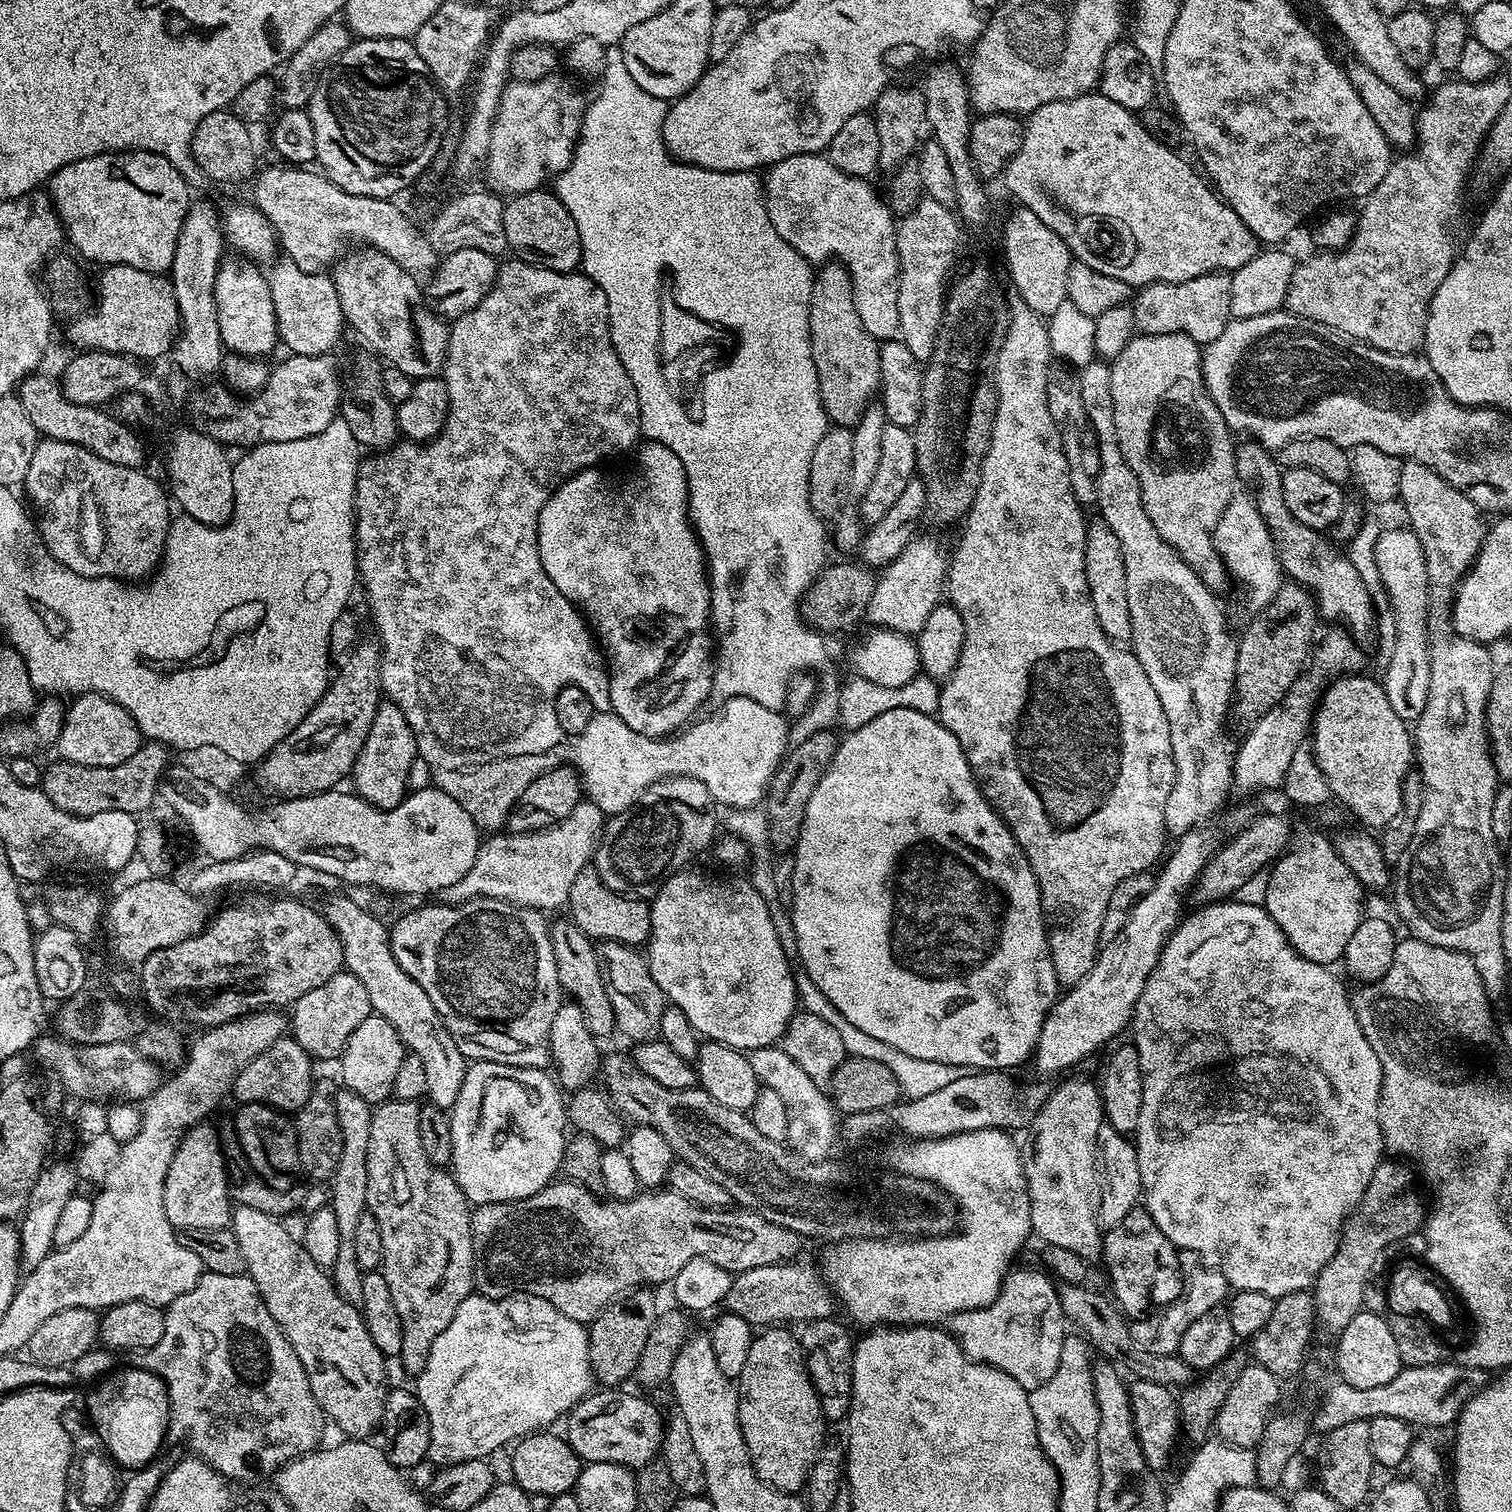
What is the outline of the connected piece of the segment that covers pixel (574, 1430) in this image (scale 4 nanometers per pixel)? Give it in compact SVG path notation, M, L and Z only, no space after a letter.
M596 1390L567 1413L566 1439L581 1461L610 1462L639 1470L657 1459L664 1442L665 1417L648 1400L624 1390Z

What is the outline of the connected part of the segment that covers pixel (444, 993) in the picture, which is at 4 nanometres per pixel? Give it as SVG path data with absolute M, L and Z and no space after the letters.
M479 896L461 904L446 904L443 902L424 904L421 908L416 908L413 912L408 912L405 916L398 917L396 925L391 925L392 953L398 962L398 966L402 966L402 970L406 970L406 974L410 974L410 978L414 978L414 982L418 982L418 986L422 986L422 990L426 990L426 995L429 996L430 1002L434 1002L434 1010L438 1010L446 1030L450 1030L458 1050L462 1050L462 1054L469 1061L485 1060L486 1062L498 1062L506 1066L543 1069L547 1069L552 1063L550 1025L554 1022L554 1014L558 1014L560 1009L562 989L558 982L558 966L554 962L550 924L549 921L544 921L540 916L543 915L535 908L520 908L518 905L511 904L505 900Z

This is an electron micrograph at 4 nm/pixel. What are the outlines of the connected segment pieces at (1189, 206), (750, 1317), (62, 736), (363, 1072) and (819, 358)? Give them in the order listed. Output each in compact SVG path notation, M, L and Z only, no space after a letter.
M1099 94L1075 96L1069 100L1055 100L1030 113L1024 124L1022 146L1018 146L1018 154L1014 154L1014 158L1010 158L1010 162L1004 167L1002 181L1004 180L1005 186L1008 187L1009 194L1016 199L1015 203L1038 214L1040 221L1050 226L1050 230L1054 230L1054 234L1058 234L1062 242L1066 242L1066 246L1079 263L1090 266L1102 274L1110 274L1110 278L1118 278L1133 289L1139 290L1145 284L1186 282L1190 278L1209 276L1212 272L1229 274L1236 272L1242 266L1246 266L1250 258L1256 256L1258 251L1256 235L1246 226L1246 222L1242 222L1234 214L1232 207L1220 199L1211 183L1195 167L1192 169L1178 153L1176 148L1167 148L1162 142L1155 140L1140 124L1139 115L1118 106L1118 102L1110 102L1110 98Z
M785 1262L783 1264L771 1264L770 1266L754 1266L745 1272L735 1273L730 1290L726 1290L726 1298L723 1307L727 1311L738 1314L738 1318L746 1318L746 1322L753 1326L784 1326L787 1320L826 1320L837 1311L838 1301L832 1295L832 1289L824 1281L823 1275L815 1267L801 1262Z
M85 692L73 699L64 713L64 725L54 745L57 757L78 766L118 766L142 746L142 737L134 718L118 702L101 692Z
M371 1015L366 1022L358 1025L358 1030L350 1034L350 1042L346 1042L344 1053L338 1058L340 1076L344 1079L343 1087L347 1091L358 1094L367 1104L373 1106L384 1103L392 1096L394 1077L398 1074L398 1066L402 1066L406 1055L403 1042L398 1038L398 1030L386 1022L386 1018Z
M829 262L815 273L809 300L809 342L825 414L833 425L855 426L880 387L880 344L862 326L854 306L852 279L839 262Z

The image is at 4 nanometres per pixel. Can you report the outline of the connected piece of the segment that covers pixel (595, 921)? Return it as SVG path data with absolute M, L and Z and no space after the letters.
M595 867L582 869L578 878L574 878L574 886L570 886L566 908L567 911L572 911L571 923L593 941L613 940L631 946L644 946L648 943L651 907L643 900L610 890L610 886L602 882Z

